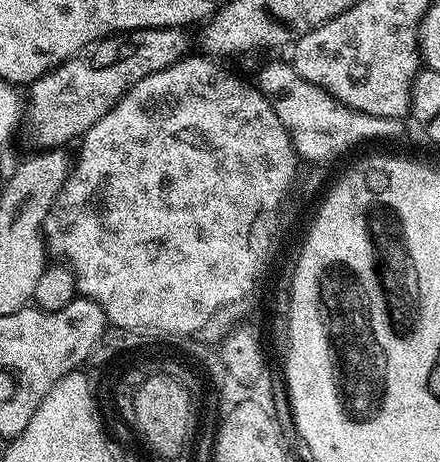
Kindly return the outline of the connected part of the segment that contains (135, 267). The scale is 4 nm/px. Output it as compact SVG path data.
M205 55L186 56L184 59L176 61L174 65L168 65L165 69L155 71L151 75L147 75L143 79L139 79L129 87L129 90L122 95L107 111L107 115L103 115L103 119L99 119L99 123L95 123L95 127L91 127L85 132L85 136L80 138L79 146L81 150L78 151L77 157L75 153L75 160L72 162L68 176L65 179L65 185L62 186L60 193L57 195L57 202L49 208L49 214L45 217L43 226L43 242L46 250L50 254L53 253L54 258L60 259L69 269L72 270L73 279L77 283L77 291L80 296L89 298L90 301L96 303L99 308L105 313L105 320L108 324L115 328L129 328L131 325L137 326L152 326L152 329L157 331L160 335L166 335L170 330L180 330L184 333L191 333L197 335L202 332L204 325L208 319L217 313L222 301L228 301L232 297L240 297L249 287L250 278L253 275L253 261L249 255L249 250L245 247L245 232L246 226L249 225L250 218L257 213L262 206L273 205L280 197L281 190L284 189L285 183L294 184L294 179L290 176L291 173L299 173L299 158L293 152L293 141L289 138L289 133L283 127L283 123L279 123L279 115L275 115L275 111L265 102L264 97L257 92L252 84L249 85L245 81L240 81L233 73L228 73L225 69L217 69L218 62L210 59Z

